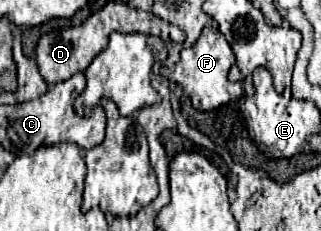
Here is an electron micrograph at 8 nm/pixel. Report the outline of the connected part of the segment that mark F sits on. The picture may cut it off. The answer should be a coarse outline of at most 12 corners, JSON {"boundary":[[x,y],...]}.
{"boundary":[[218,27],[182,49],[170,79],[198,111],[240,95],[228,81],[234,51]]}

